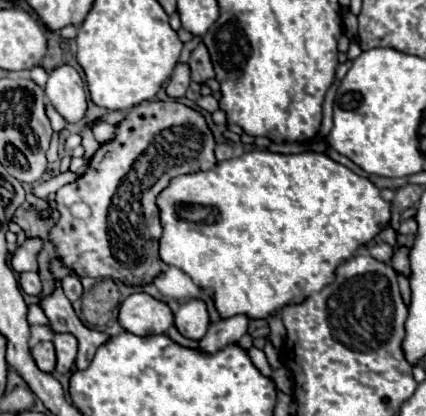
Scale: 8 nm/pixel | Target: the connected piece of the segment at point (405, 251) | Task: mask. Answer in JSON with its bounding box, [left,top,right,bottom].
[390,247,410,279]

